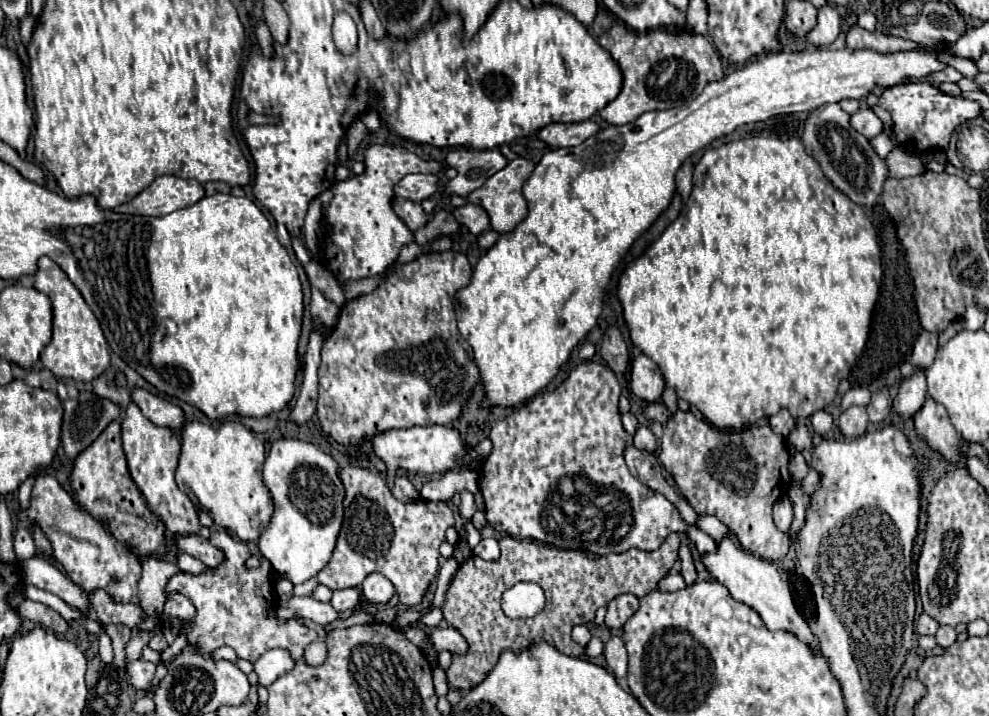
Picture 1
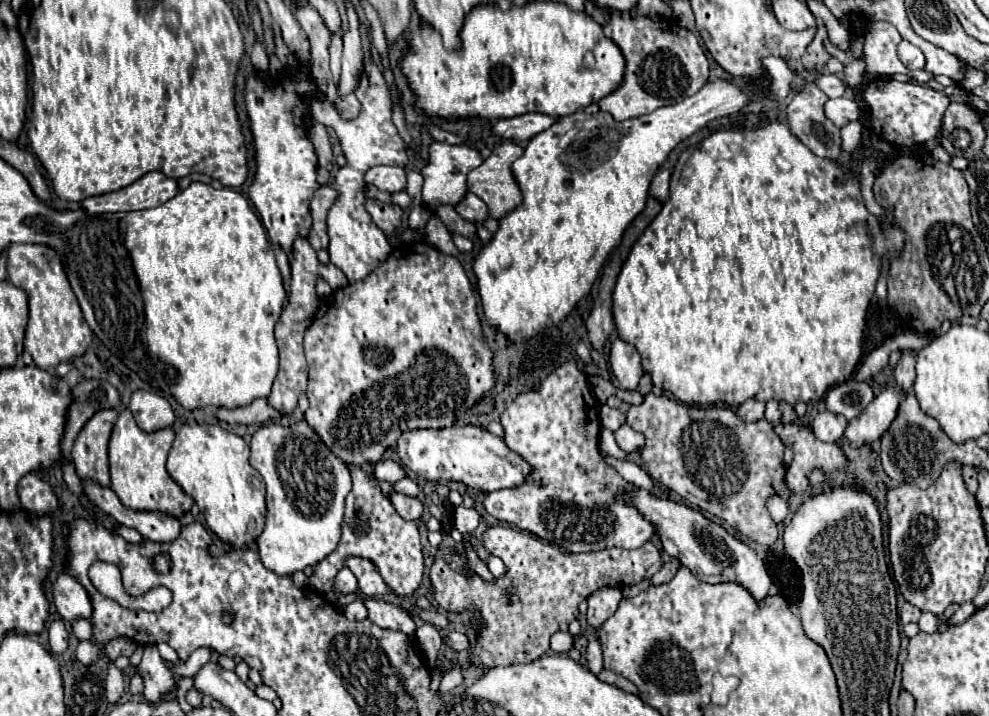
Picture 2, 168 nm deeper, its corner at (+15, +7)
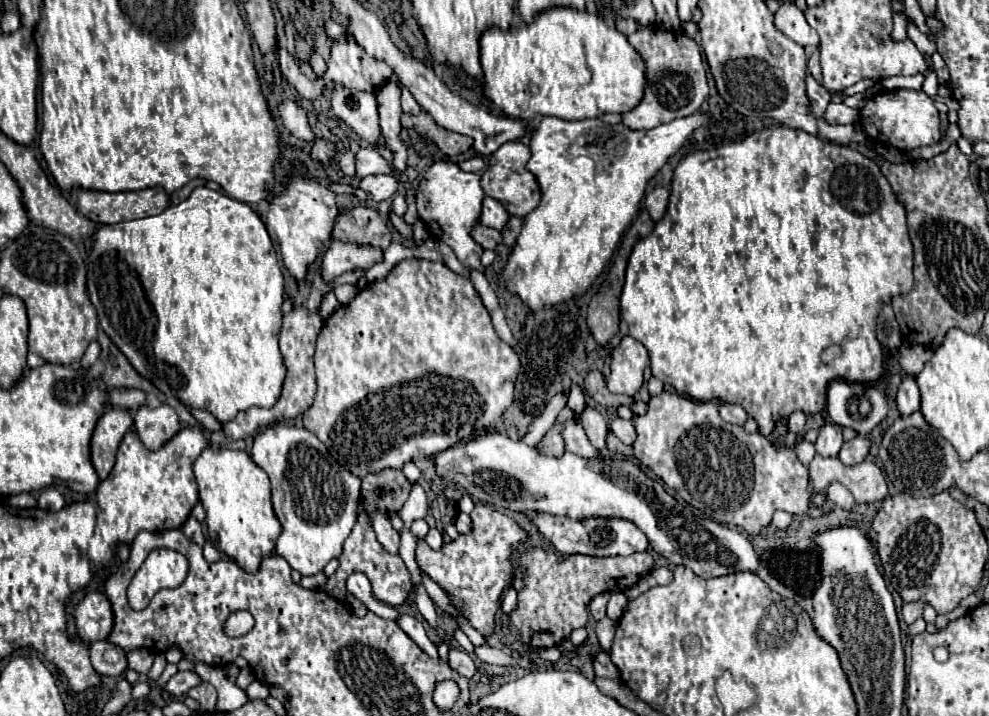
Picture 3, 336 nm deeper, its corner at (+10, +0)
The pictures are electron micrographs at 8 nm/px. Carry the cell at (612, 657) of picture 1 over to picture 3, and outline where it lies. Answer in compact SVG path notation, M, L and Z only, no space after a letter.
M599 652L597 654L597 658L595 658L595 674L603 676L603 678L619 678L619 670L611 662L607 652Z

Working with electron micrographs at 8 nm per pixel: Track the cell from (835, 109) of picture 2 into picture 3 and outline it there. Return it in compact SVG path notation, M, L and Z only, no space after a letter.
M833 100L825 110L825 120L827 124L853 124L857 120L857 110Z

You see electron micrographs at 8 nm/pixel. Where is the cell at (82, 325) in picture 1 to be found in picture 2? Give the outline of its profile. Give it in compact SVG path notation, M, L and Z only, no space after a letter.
M14 243L6 251L8 279L28 293L30 321L26 327L24 349L32 355L36 367L44 371L56 369L64 361L82 357L92 345L92 331L80 311L76 295L64 275L62 263L50 247Z

